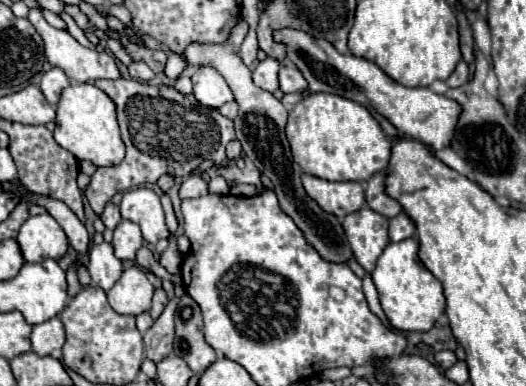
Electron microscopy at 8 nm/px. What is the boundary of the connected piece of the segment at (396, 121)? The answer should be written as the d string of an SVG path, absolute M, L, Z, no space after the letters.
M282 29L280 33L276 33L276 41L282 41L288 45L288 59L300 69L300 73L308 81L310 91L314 93L324 91L324 93L340 95L364 107L372 107L380 115L384 115L402 135L422 141L436 151L450 147L456 123L462 113L460 103L444 95L436 95L428 87L408 89L392 81L372 61L354 57L354 55L340 55L332 45L328 45L328 41L308 37L306 33L300 33L294 29Z

